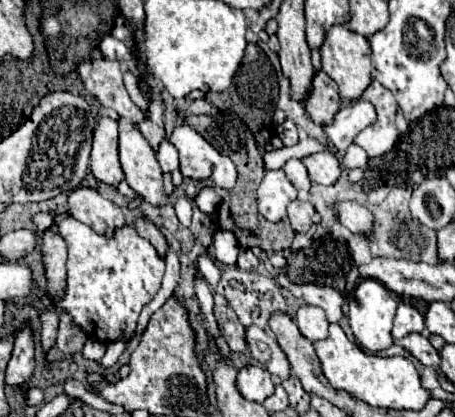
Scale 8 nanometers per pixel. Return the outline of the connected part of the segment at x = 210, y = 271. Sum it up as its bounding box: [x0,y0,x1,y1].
[199,256,221,288]

